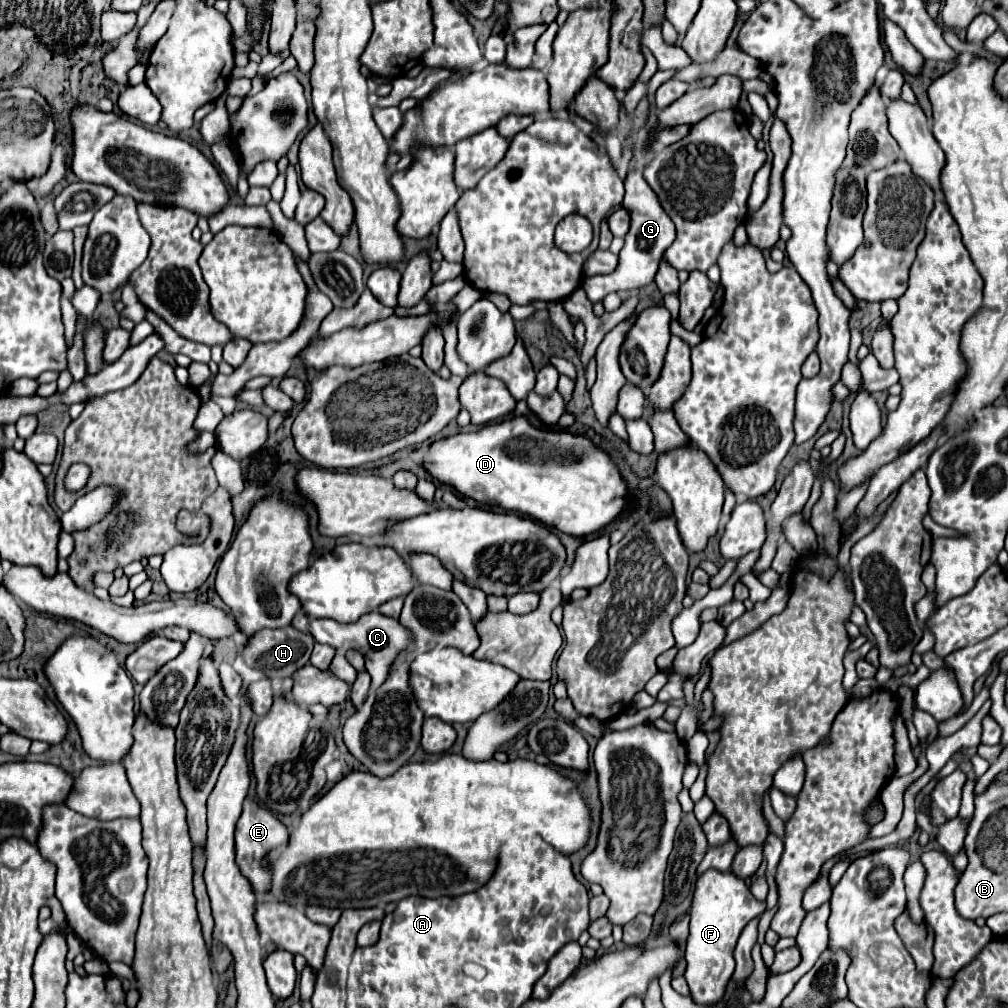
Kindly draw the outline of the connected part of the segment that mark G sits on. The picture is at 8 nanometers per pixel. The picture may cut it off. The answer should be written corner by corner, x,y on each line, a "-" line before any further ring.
630,169
626,175
626,195
622,207
630,213
630,231
626,233
626,243
620,251
620,263
614,273
610,275
592,275
584,279
582,289
586,291
588,299
592,303
602,301
608,293
618,293
618,291
628,291
628,289
640,289
646,287
648,283
654,281
658,263
664,255
664,251
670,247
670,243
676,237
674,223
662,209
658,197
654,195
654,189
644,181
644,175
640,169

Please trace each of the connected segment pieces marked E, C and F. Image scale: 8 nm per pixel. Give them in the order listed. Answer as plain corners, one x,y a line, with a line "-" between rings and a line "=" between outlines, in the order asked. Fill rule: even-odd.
248,801
244,803
244,811
242,817
236,825
236,865
240,867
242,875
252,883
254,893
260,899
268,899
270,897
270,881
272,881
272,869
268,865
268,853
280,847
288,845
288,829
280,823
280,819
276,815
272,815
268,809
264,809
262,805
=
378,611
366,613
356,623
338,623
334,619
312,619
310,621
310,633
312,633
312,637
318,643
332,645
338,651
358,649
364,655
364,659
366,659
366,671
372,677
370,691
376,691
384,683
386,673
388,673
388,667
396,659
396,653
400,653
408,645
408,631
404,631
404,627
400,627
398,619
384,617
=
708,871
696,879
694,901
692,901
692,921
686,941
686,981
690,987
690,997
696,1005
714,1007
724,995
726,987
734,975
734,947
748,925
750,919
766,911
766,901
758,901
748,885
736,875

